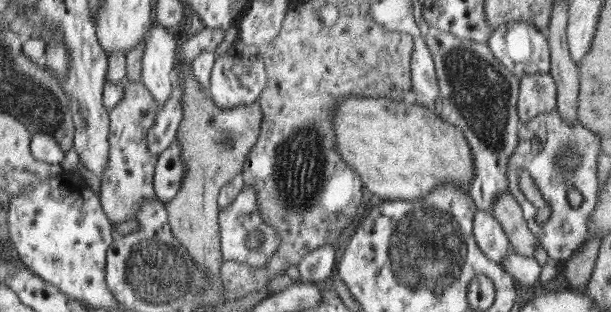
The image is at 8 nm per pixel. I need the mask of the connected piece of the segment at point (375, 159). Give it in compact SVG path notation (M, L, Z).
M351 96L335 107L334 125L339 156L362 176L367 191L382 200L424 198L447 183L471 189L475 160L470 143L459 128L431 109L388 97Z

